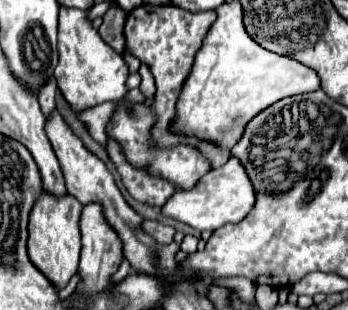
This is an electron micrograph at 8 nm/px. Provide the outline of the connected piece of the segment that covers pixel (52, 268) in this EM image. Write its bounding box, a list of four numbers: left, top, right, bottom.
[28,191,82,287]

